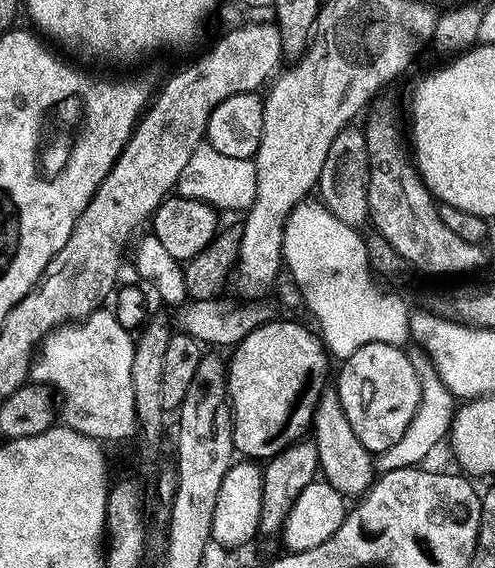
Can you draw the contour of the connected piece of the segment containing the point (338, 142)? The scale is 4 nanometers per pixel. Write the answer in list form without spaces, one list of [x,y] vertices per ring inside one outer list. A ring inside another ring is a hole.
[[[349,125],[340,130],[330,141],[330,149],[326,159],[322,161],[322,169],[318,186],[320,186],[319,202],[324,205],[340,223],[349,227],[359,228],[359,223],[367,224],[368,213],[368,177],[370,174],[368,144],[365,141],[365,132]]]

